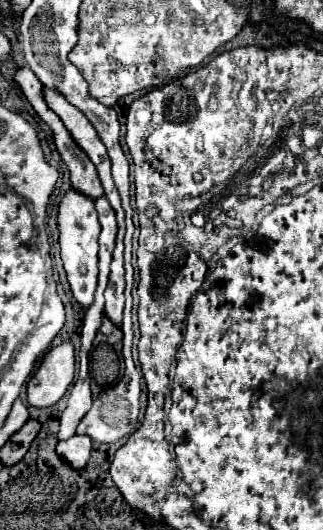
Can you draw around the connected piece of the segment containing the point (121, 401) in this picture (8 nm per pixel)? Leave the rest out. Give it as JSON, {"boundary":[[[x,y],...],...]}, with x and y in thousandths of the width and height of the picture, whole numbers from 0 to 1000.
{"boundary":[[[393,542],[393,572],[387,572],[387,598],[381,598],[381,613],[375,613],[375,625],[381,625],[381,674],[387,674],[387,708],[381,715],[350,730],[350,734],[325,734],[294,757],[288,757],[288,768],[282,775],[251,791],[245,806],[238,806],[238,821],[269,821],[282,825],[288,832],[300,836],[362,836],[387,825],[399,825],[430,802],[430,704],[418,696],[418,685],[412,685],[412,674],[406,674],[406,643],[412,643],[412,617],[406,617],[406,545]]]}

